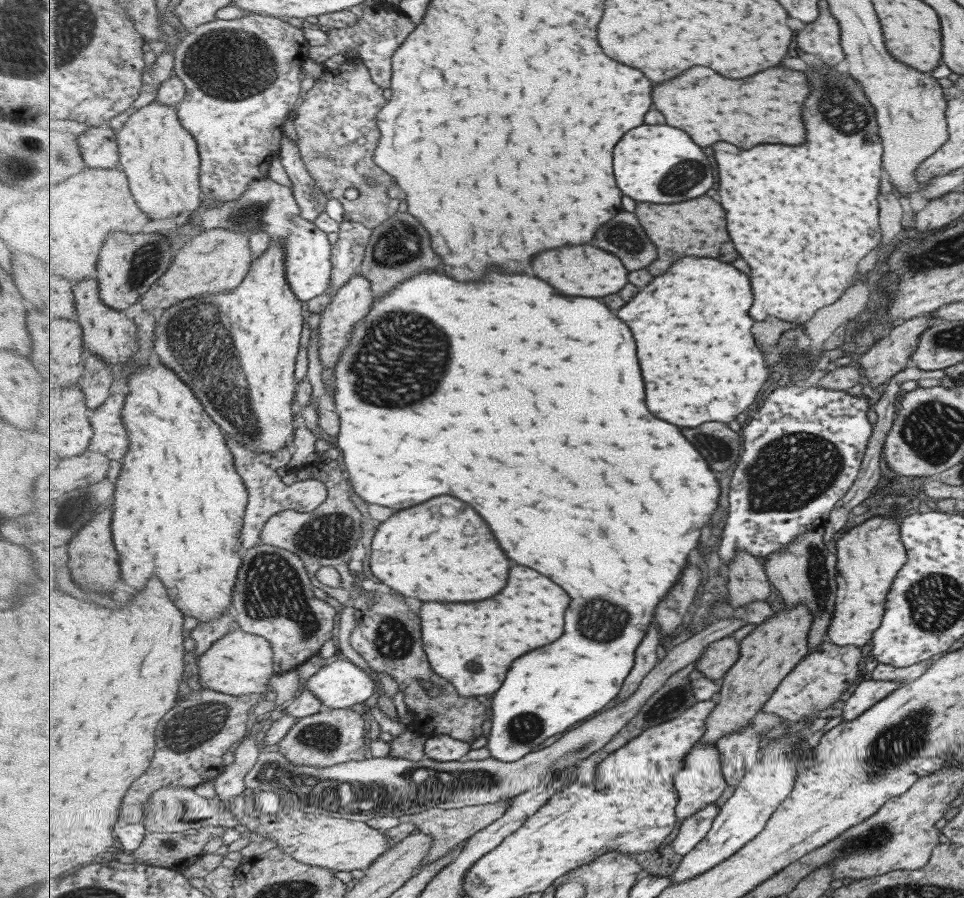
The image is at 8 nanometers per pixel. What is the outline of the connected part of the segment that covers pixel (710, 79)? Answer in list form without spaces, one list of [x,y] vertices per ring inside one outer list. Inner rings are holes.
[[[697,66],[679,78],[655,88],[655,106],[667,116],[669,126],[687,130],[707,148],[715,142],[733,142],[739,148],[751,150],[757,144],[793,144],[807,142],[803,106],[809,96],[805,72],[787,68],[771,68],[745,80],[731,80],[719,72]]]

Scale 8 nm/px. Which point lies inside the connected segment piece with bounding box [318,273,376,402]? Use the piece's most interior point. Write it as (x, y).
(353, 302)

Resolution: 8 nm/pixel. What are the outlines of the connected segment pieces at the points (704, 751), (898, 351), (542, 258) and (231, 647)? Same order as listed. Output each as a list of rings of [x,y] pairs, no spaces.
[[[699,741],[687,755],[686,765],[674,778],[674,783],[679,793],[678,809],[676,810],[679,824],[683,824],[685,819],[691,818],[704,807],[717,802],[723,796],[729,783],[723,774],[721,756],[716,745]]]
[[[928,315],[913,317],[900,326],[891,328],[889,334],[870,346],[859,358],[859,370],[871,388],[885,384],[887,379],[905,369],[916,348],[919,334],[935,323]]]
[[[591,244],[543,252],[543,254],[539,254],[539,258],[535,258],[533,270],[539,278],[543,278],[545,282],[551,282],[551,286],[555,286],[559,292],[571,294],[571,296],[601,298],[601,296],[617,294],[619,290],[623,290],[629,284],[629,270],[621,262],[621,258],[617,258],[615,254],[609,254],[605,250],[599,250]]]
[[[231,632],[213,644],[213,648],[201,658],[198,667],[201,668],[199,675],[203,688],[235,696],[263,696],[275,675],[274,646],[267,638],[261,638],[257,634]]]

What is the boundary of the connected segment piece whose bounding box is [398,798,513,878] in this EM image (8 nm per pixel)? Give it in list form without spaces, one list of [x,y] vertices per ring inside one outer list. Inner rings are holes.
[[[509,798],[509,800],[501,800],[501,802],[493,804],[467,806],[459,808],[459,810],[431,808],[421,813],[405,813],[398,817],[401,818],[401,823],[414,825],[420,833],[427,834],[430,838],[433,838],[433,845],[431,849],[429,849],[429,854],[423,859],[423,863],[412,873],[412,878],[421,874],[426,868],[425,866],[429,866],[429,864],[441,860],[441,858],[447,856],[453,848],[457,848],[462,843],[469,841],[475,834],[478,834],[481,830],[487,828],[487,826],[491,826],[493,822],[499,820],[501,816],[505,815],[511,801],[513,801],[513,799]]]

